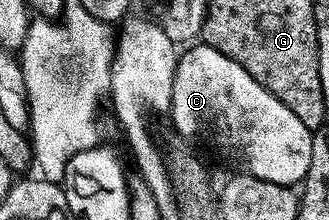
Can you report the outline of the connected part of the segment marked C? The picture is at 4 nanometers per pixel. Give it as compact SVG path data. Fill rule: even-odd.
M203 42L193 43L179 53L174 74L174 94L172 95L172 110L170 119L177 133L185 138L201 136L204 140L213 140L220 147L224 156L237 160L243 171L254 178L262 178L266 182L296 186L301 183L310 170L310 150L312 149L313 133L266 86L259 84L234 58L226 58L214 46Z

